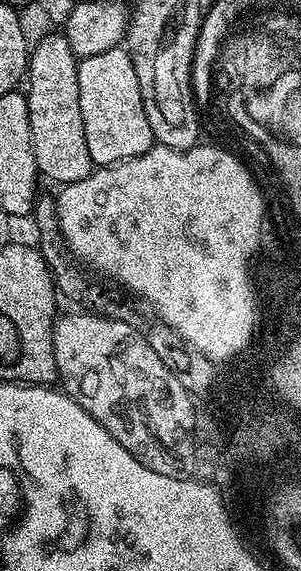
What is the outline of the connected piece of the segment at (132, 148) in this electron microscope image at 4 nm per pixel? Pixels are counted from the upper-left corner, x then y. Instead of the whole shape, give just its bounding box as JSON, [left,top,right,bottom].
[77,46,155,167]

